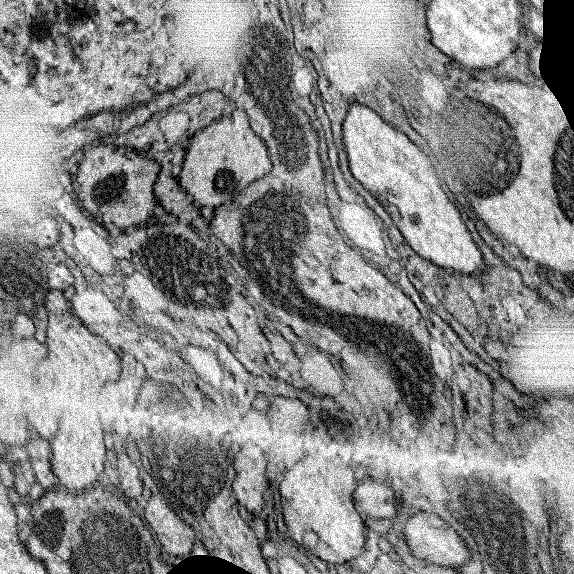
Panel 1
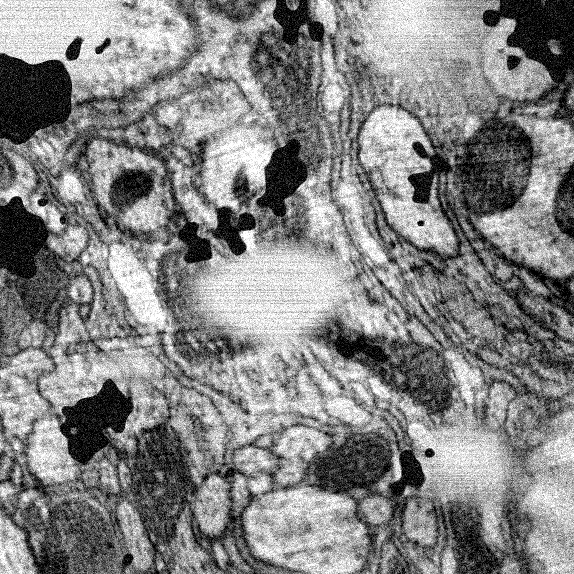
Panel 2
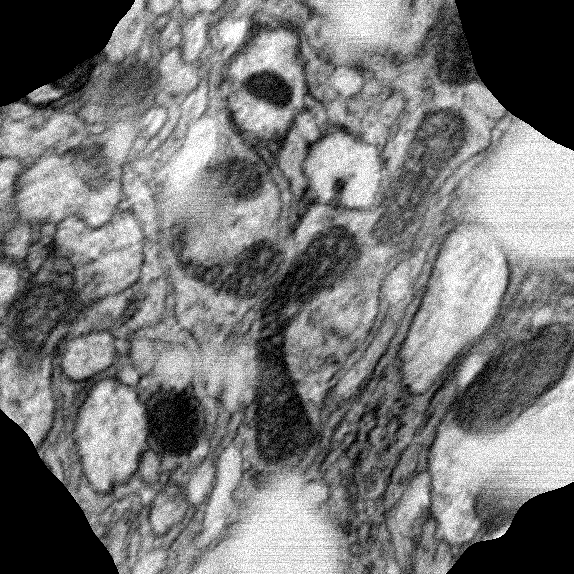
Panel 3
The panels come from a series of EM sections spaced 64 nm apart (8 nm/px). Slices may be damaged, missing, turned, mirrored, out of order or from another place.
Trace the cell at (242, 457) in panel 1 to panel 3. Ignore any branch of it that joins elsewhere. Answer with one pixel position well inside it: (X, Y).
(93, 353)

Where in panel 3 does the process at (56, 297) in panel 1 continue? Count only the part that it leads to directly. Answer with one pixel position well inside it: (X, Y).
(83, 183)

